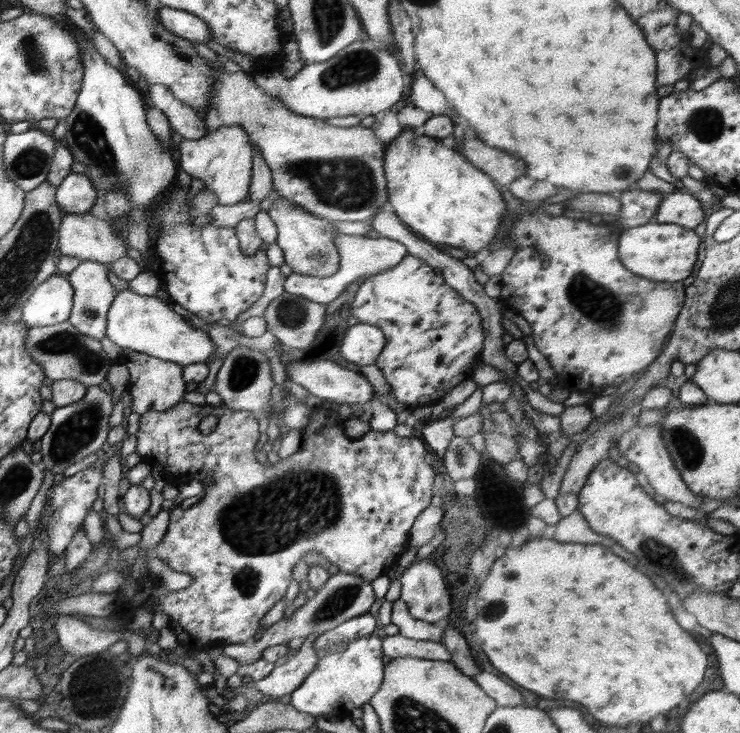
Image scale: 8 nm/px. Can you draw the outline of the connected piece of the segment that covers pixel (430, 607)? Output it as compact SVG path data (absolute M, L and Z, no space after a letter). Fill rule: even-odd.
M424 558L406 568L402 573L401 583L399 598L406 602L408 612L410 612L414 618L435 623L444 617L448 617L451 611L451 597L444 584L443 573L436 568L436 564L434 564L432 558Z

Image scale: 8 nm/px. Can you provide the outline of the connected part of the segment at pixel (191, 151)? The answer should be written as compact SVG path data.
M238 125L220 126L198 140L178 138L177 161L182 167L184 178L202 180L205 189L216 194L218 205L242 204L248 194L253 168L253 150L250 136Z

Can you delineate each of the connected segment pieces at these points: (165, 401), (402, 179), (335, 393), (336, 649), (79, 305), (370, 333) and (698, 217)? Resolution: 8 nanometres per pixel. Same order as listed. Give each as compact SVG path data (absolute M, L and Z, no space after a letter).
M124 349L119 361L125 363L130 373L126 392L132 397L132 413L143 415L150 410L163 412L172 409L172 406L176 406L180 401L184 401L183 397L187 392L186 382L182 377L182 365L132 349Z
M402 128L394 140L388 141L383 167L388 205L399 220L436 246L447 244L471 255L489 246L504 226L508 210L502 188L448 142L415 136L414 128Z
M328 359L290 362L286 365L286 374L290 382L304 387L310 393L310 401L316 403L329 400L335 405L344 403L349 406L366 406L368 402L378 399L372 383L368 382L362 373L346 369Z
M377 632L352 641L340 641L338 645L328 647L327 653L317 661L312 673L290 694L289 703L300 712L322 716L334 712L334 702L336 708L344 708L346 704L350 704L352 708L361 708L370 702L384 680L387 659L382 650L382 641L382 636Z
M82 260L78 268L70 272L68 282L73 288L73 306L68 320L78 331L100 341L106 335L108 310L116 293L108 280L107 265L92 260Z
M360 321L348 328L340 353L348 362L360 367L371 365L380 355L385 342L386 337L380 327Z
M676 189L662 198L655 217L658 223L674 223L693 230L704 221L705 211L697 196Z

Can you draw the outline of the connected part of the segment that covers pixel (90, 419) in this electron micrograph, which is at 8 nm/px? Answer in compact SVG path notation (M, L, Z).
M99 385L87 388L87 396L76 405L56 408L50 415L51 426L40 438L42 442L43 470L48 469L55 476L100 449L107 448L109 417L113 411L112 395L100 388Z

